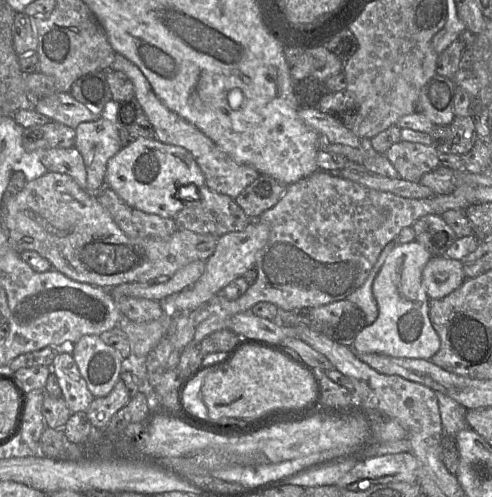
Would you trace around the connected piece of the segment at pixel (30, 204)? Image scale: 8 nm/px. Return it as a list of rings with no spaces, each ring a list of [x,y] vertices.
[[[47,172],[36,179],[28,181],[24,188],[8,201],[5,214],[5,231],[8,236],[9,246],[18,254],[26,250],[36,251],[50,262],[53,269],[61,272],[68,278],[105,289],[110,289],[113,286],[123,283],[146,282],[160,276],[173,275],[179,269],[192,262],[198,260],[206,261],[214,253],[219,238],[211,234],[197,234],[182,229],[177,229],[166,239],[130,238],[116,225],[109,212],[100,204],[93,193],[80,188],[70,176],[57,172]]]

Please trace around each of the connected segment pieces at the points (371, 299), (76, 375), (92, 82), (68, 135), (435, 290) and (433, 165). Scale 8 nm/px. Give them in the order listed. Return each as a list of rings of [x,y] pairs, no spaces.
[[[396,238],[383,248],[365,282],[346,298],[355,303],[362,310],[367,325],[372,324],[378,317],[378,305],[372,291],[373,281],[380,271],[386,257],[397,243],[398,240]]]
[[[58,353],[50,368],[57,377],[62,398],[70,412],[86,411],[95,397],[81,377],[72,355]]]
[[[93,71],[81,76],[72,84],[69,93],[93,113],[103,113],[106,103],[110,102],[112,99],[112,94],[106,78],[106,71]]]
[[[51,121],[23,129],[22,145],[26,152],[37,150],[72,148],[76,131],[61,123]]]
[[[444,256],[432,257],[422,271],[422,285],[430,299],[447,296],[464,281],[462,262]]]
[[[400,141],[386,152],[386,158],[399,174],[399,178],[419,183],[421,177],[440,166],[435,146]]]

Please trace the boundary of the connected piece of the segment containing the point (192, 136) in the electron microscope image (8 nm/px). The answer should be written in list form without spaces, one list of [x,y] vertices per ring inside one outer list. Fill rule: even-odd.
[[[115,53],[111,69],[123,72],[134,84],[134,97],[153,126],[155,138],[164,144],[180,146],[190,152],[204,174],[206,186],[211,190],[235,199],[248,185],[258,178],[260,173],[255,168],[236,162],[198,128],[178,114],[170,111],[155,95],[141,70],[126,57]]]

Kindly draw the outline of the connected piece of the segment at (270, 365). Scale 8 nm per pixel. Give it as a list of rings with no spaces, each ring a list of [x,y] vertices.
[[[254,345],[242,347],[230,363],[212,370],[201,387],[201,399],[214,422],[257,422],[273,415],[299,414],[314,397],[315,383],[308,371],[278,352]]]

